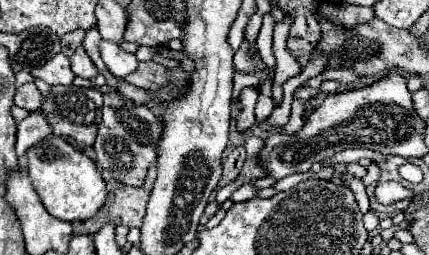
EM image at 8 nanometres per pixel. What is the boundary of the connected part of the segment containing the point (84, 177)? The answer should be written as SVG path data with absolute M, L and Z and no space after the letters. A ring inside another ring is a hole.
M50 135L36 147L30 147L26 151L26 157L32 185L52 217L62 221L86 221L104 205L106 185L96 163L66 139Z

